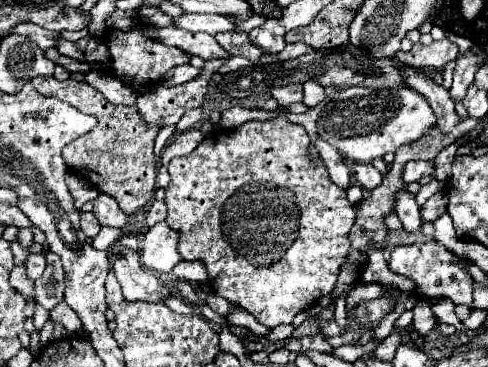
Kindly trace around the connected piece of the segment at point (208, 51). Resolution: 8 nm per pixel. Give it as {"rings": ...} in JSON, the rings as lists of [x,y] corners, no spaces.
{"rings":[[[152,28],[150,34],[156,36],[156,40],[164,42],[166,46],[176,46],[192,56],[200,56],[202,60],[218,58],[218,60],[222,60],[222,64],[230,62],[228,52],[224,52],[224,48],[220,48],[220,44],[204,32],[192,34],[182,28]]]}

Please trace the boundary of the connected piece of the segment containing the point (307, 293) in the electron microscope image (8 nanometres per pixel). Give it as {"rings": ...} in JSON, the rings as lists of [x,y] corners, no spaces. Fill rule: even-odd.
{"rings":[[[274,118],[274,120],[252,120],[246,122],[234,130],[214,130],[210,132],[210,136],[206,136],[200,146],[196,150],[192,150],[186,156],[174,158],[168,166],[170,172],[170,184],[166,186],[166,206],[168,206],[168,218],[166,222],[170,224],[170,228],[180,230],[180,242],[178,242],[178,252],[182,254],[184,260],[202,260],[208,268],[208,284],[210,288],[220,294],[222,298],[230,300],[232,304],[248,310],[260,324],[274,328],[280,324],[290,324],[292,318],[298,312],[304,312],[308,306],[312,306],[320,296],[330,294],[338,272],[340,272],[340,264],[348,252],[348,232],[354,224],[356,212],[354,206],[348,202],[346,198],[346,190],[338,188],[336,184],[332,184],[332,180],[328,178],[328,172],[324,168],[322,162],[312,162],[308,158],[308,134],[300,124],[292,124],[286,118]]]}

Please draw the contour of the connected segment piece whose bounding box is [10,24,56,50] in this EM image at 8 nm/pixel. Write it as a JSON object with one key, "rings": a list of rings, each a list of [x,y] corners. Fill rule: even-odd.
{"rings":[[[16,24],[10,34],[22,34],[28,36],[32,42],[36,42],[42,50],[56,46],[56,32],[48,32],[46,28],[40,28],[38,24]]]}

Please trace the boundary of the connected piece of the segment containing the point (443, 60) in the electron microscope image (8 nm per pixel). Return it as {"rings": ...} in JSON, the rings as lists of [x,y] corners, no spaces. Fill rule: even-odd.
{"rings":[[[444,38],[438,42],[434,40],[428,46],[418,42],[412,46],[410,52],[398,52],[394,58],[414,68],[444,68],[450,60],[456,60],[456,56],[458,46],[452,44],[448,38]]]}

